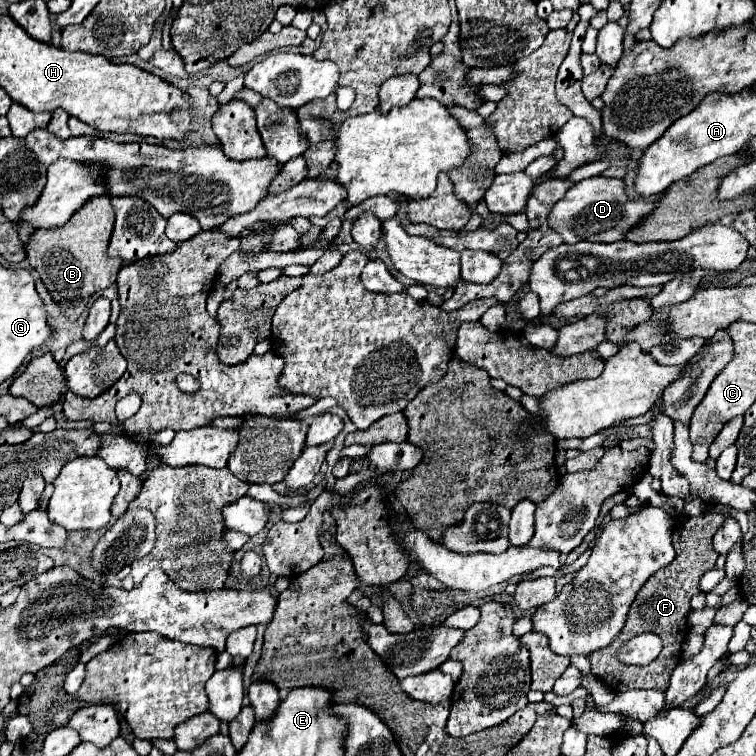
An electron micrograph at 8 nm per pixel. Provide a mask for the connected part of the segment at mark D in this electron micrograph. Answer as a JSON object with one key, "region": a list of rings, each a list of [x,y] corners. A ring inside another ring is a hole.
{"region":[[[594,176],[574,184],[566,196],[554,204],[548,216],[550,228],[554,228],[566,244],[576,244],[582,240],[588,242],[618,242],[638,226],[646,216],[656,208],[656,200],[650,198],[630,198],[624,190],[624,180]]]}

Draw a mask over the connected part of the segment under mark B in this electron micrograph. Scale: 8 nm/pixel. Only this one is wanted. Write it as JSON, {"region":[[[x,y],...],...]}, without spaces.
{"region":[[[98,196],[94,200],[88,200],[84,208],[78,210],[62,228],[36,230],[26,248],[30,266],[40,274],[44,286],[70,322],[78,320],[86,312],[92,294],[96,294],[98,290],[106,290],[116,282],[118,270],[122,268],[124,260],[108,256],[112,230],[114,208],[110,204],[110,198]]]}

